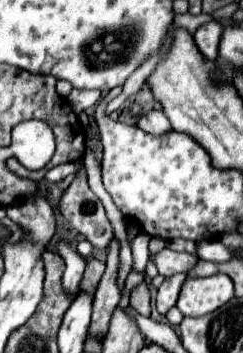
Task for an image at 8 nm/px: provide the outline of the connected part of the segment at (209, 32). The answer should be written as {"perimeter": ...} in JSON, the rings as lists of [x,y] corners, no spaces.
{"perimeter":[[[209,21],[209,23],[203,23],[197,31],[195,31],[195,43],[197,47],[201,49],[201,53],[207,57],[207,59],[217,59],[219,57],[219,41],[221,41],[221,33],[223,33],[223,27],[219,21]]]}

